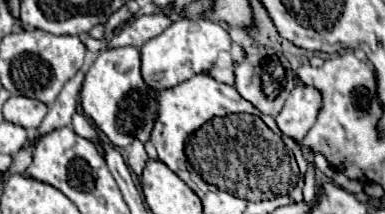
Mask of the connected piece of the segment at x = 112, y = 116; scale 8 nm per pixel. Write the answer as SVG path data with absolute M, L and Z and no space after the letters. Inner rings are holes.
M133 46L103 50L85 72L81 88L83 112L97 124L111 144L125 148L133 140L147 142L157 118L157 92L141 76L141 54Z

